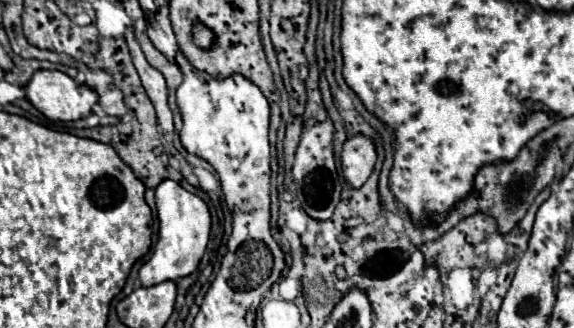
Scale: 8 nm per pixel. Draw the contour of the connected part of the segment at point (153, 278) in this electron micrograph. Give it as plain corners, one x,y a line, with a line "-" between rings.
164,180
156,188
156,208
158,208
158,240
152,248
148,262
140,268
142,286
156,286
166,280
178,280
192,274
204,252
210,238
210,210
202,198
190,194
174,180

